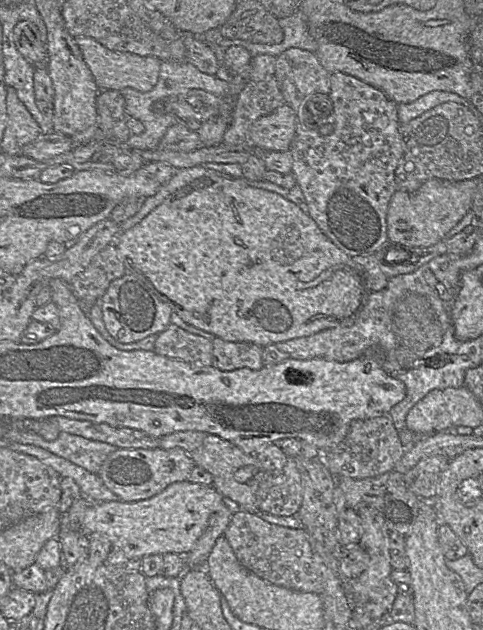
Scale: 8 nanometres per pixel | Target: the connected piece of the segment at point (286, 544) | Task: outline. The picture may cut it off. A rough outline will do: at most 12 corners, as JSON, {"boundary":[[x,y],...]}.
{"boundary":[[237,510],[223,536],[263,580],[318,595],[303,528]]}

